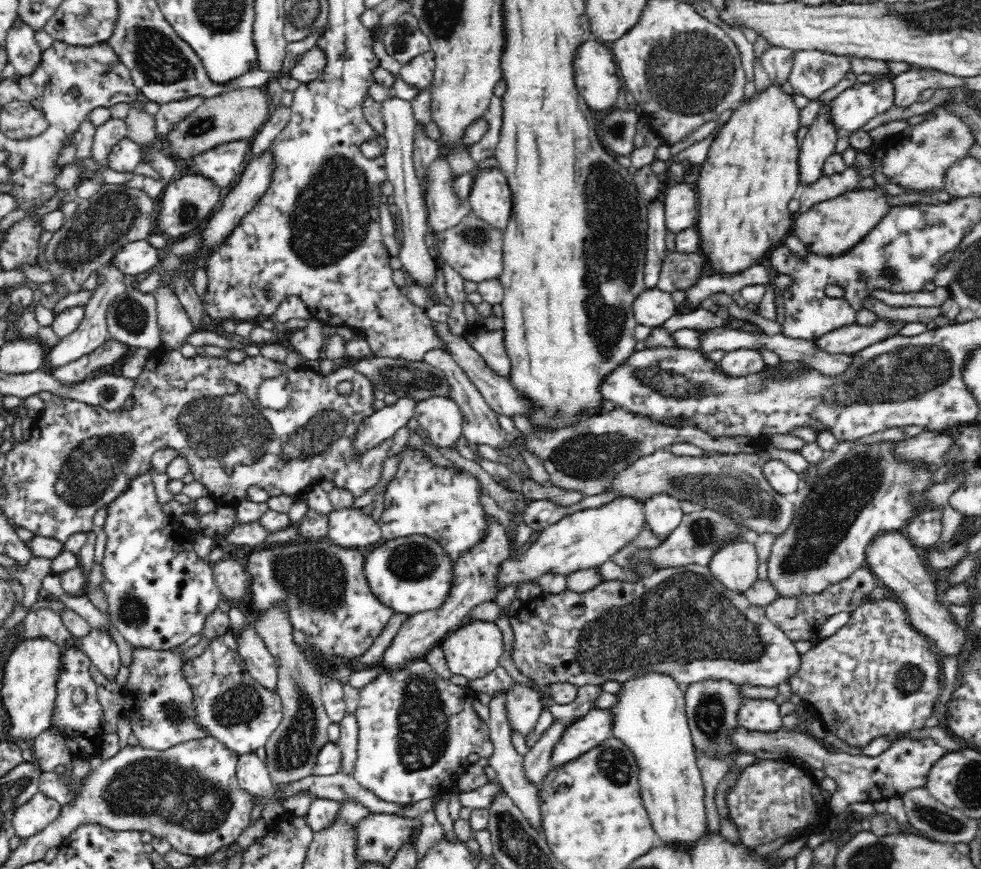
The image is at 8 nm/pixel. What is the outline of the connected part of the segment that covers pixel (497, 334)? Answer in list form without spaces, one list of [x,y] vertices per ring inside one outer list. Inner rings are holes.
[[[502,329],[495,331],[484,331],[479,335],[466,334],[470,344],[482,354],[488,366],[496,374],[508,377],[510,370],[510,358],[504,348]]]

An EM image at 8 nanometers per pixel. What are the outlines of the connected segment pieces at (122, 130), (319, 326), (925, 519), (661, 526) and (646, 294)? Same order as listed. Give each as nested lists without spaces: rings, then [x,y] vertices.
[[[111,117],[106,122],[95,127],[94,144],[91,156],[98,163],[106,163],[111,149],[124,138],[128,137],[128,124],[120,117]]]
[[[311,317],[303,329],[297,329],[291,334],[290,342],[294,351],[305,360],[318,360],[322,350],[325,350],[327,337],[324,336],[324,325]]]
[[[940,508],[921,512],[904,528],[904,535],[914,547],[932,547],[940,540],[942,513]]]
[[[655,492],[652,497],[642,501],[645,520],[660,536],[669,536],[680,524],[684,514],[678,501],[678,498],[667,492]]]
[[[656,286],[641,292],[634,301],[633,309],[638,323],[658,326],[670,318],[677,307],[671,293]]]

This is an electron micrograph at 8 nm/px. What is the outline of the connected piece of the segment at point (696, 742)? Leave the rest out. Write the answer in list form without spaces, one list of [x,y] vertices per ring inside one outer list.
[[[729,678],[696,680],[684,687],[686,687],[684,688],[686,716],[696,758],[714,759],[722,763],[730,761],[732,764],[742,752],[735,743],[735,734],[743,727],[739,720],[742,705],[745,705],[750,698],[744,696],[740,684]]]

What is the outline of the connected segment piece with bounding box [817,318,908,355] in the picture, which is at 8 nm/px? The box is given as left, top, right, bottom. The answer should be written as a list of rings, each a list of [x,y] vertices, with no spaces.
[[[879,318],[866,326],[852,322],[825,332],[817,342],[826,351],[854,355],[875,342],[900,334],[906,324],[908,321],[903,318]]]

